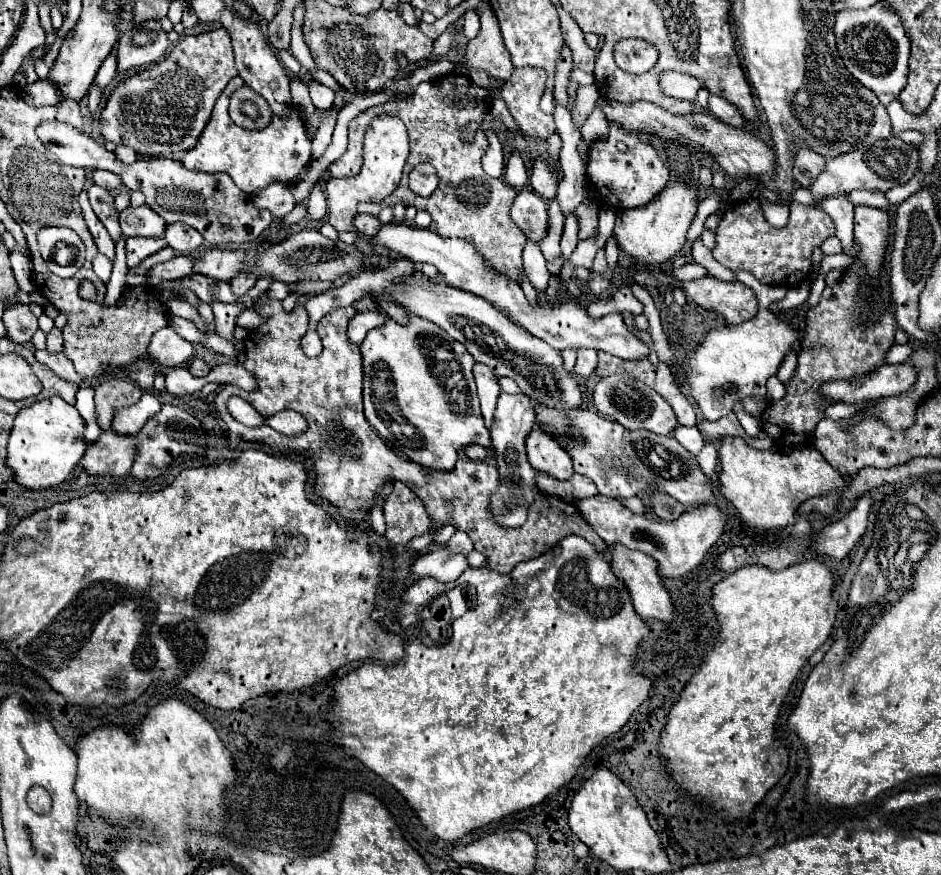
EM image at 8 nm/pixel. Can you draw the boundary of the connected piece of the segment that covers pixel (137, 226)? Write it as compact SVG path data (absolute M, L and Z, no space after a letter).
M129 206L121 212L121 230L123 236L163 236L165 220L149 206L141 208Z

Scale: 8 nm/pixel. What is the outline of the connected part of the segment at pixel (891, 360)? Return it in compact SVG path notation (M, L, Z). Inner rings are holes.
M909 344L891 346L891 350L887 352L887 364L901 364L911 356L911 352L913 352L913 348Z

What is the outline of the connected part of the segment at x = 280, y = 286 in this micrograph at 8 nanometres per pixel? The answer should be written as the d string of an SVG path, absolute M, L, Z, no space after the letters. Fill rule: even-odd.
M273 282L267 290L267 298L269 300L283 300L287 296L287 288L289 284L283 284L283 282Z

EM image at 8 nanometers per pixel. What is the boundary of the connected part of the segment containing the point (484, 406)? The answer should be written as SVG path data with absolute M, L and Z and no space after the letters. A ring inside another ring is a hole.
M475 362L475 366L473 366L473 376L477 382L477 392L481 398L481 410L483 410L485 424L491 426L491 418L495 412L495 404L497 404L497 396L501 392L501 386L499 386L497 378L491 374L491 370L479 362Z

